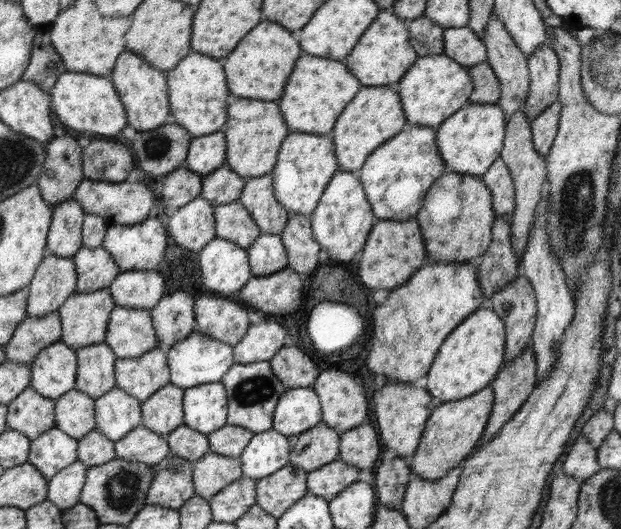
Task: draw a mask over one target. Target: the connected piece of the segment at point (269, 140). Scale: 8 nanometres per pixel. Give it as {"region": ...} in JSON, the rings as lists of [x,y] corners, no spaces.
{"region":[[[229,97],[225,139],[226,164],[244,179],[269,174],[277,161],[278,151],[289,133],[282,110],[275,101]]]}

